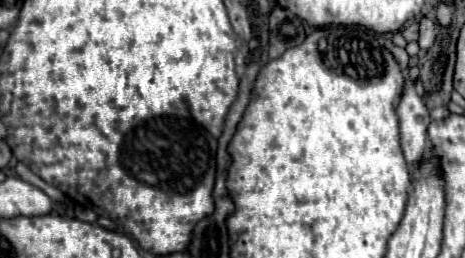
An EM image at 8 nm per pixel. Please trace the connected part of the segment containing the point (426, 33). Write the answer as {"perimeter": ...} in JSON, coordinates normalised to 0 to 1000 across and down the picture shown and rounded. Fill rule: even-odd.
{"perimeter":[[[910,66],[901,89],[901,182],[905,190],[923,190],[940,151],[940,105],[935,81],[927,81],[923,66]]]}

